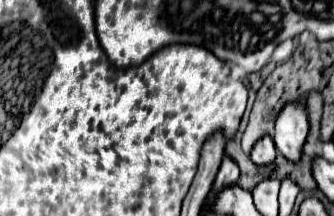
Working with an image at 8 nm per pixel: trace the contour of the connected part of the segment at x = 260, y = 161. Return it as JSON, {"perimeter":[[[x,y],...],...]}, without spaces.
{"perimeter":[[[269,136],[261,138],[251,150],[251,160],[255,162],[255,166],[267,166],[267,164],[275,162],[275,158],[277,158],[277,148],[275,148],[273,138],[269,138]]]}

